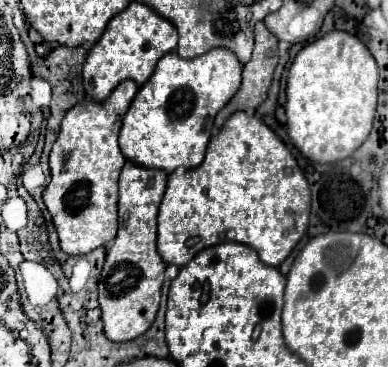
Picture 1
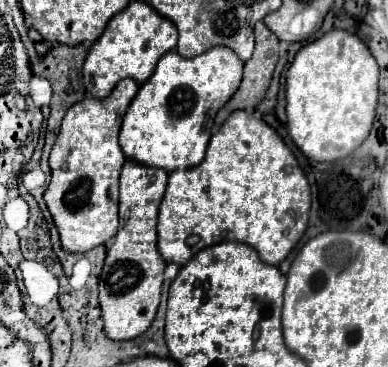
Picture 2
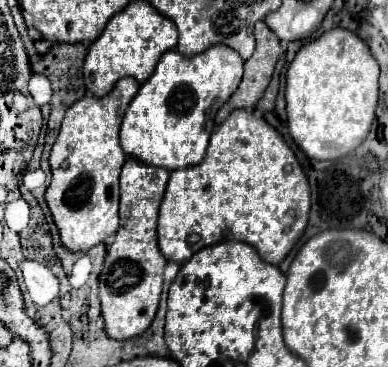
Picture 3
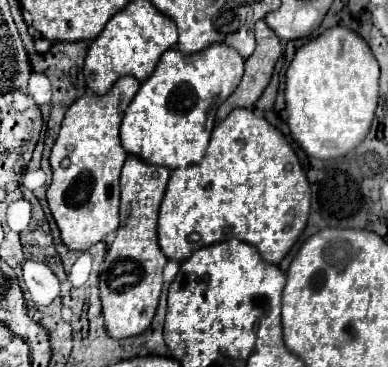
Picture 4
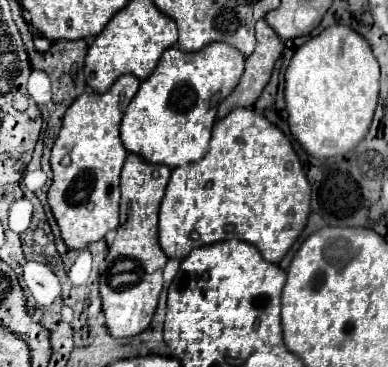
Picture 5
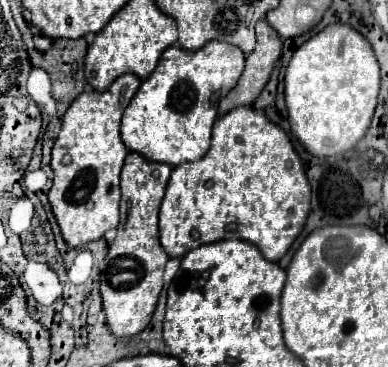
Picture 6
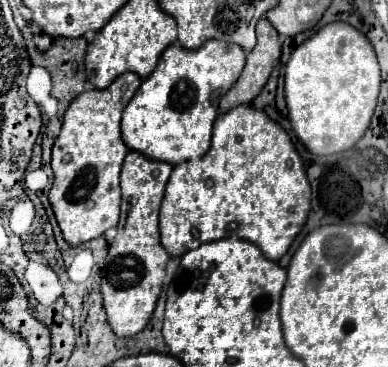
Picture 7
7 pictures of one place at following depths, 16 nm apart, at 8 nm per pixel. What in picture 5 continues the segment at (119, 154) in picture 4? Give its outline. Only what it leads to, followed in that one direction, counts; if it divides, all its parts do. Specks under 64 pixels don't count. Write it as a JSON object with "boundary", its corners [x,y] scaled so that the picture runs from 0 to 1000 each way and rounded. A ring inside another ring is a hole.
{"boundary":[[[320,202],[268,256],[216,251],[201,262],[160,322],[160,354],[129,436],[139,485],[124,518],[124,556],[155,616],[160,654],[180,676],[222,676],[232,659],[268,649],[278,627],[304,621],[304,480],[330,425],[309,381],[309,327],[356,234],[361,218],[351,207]]]}

